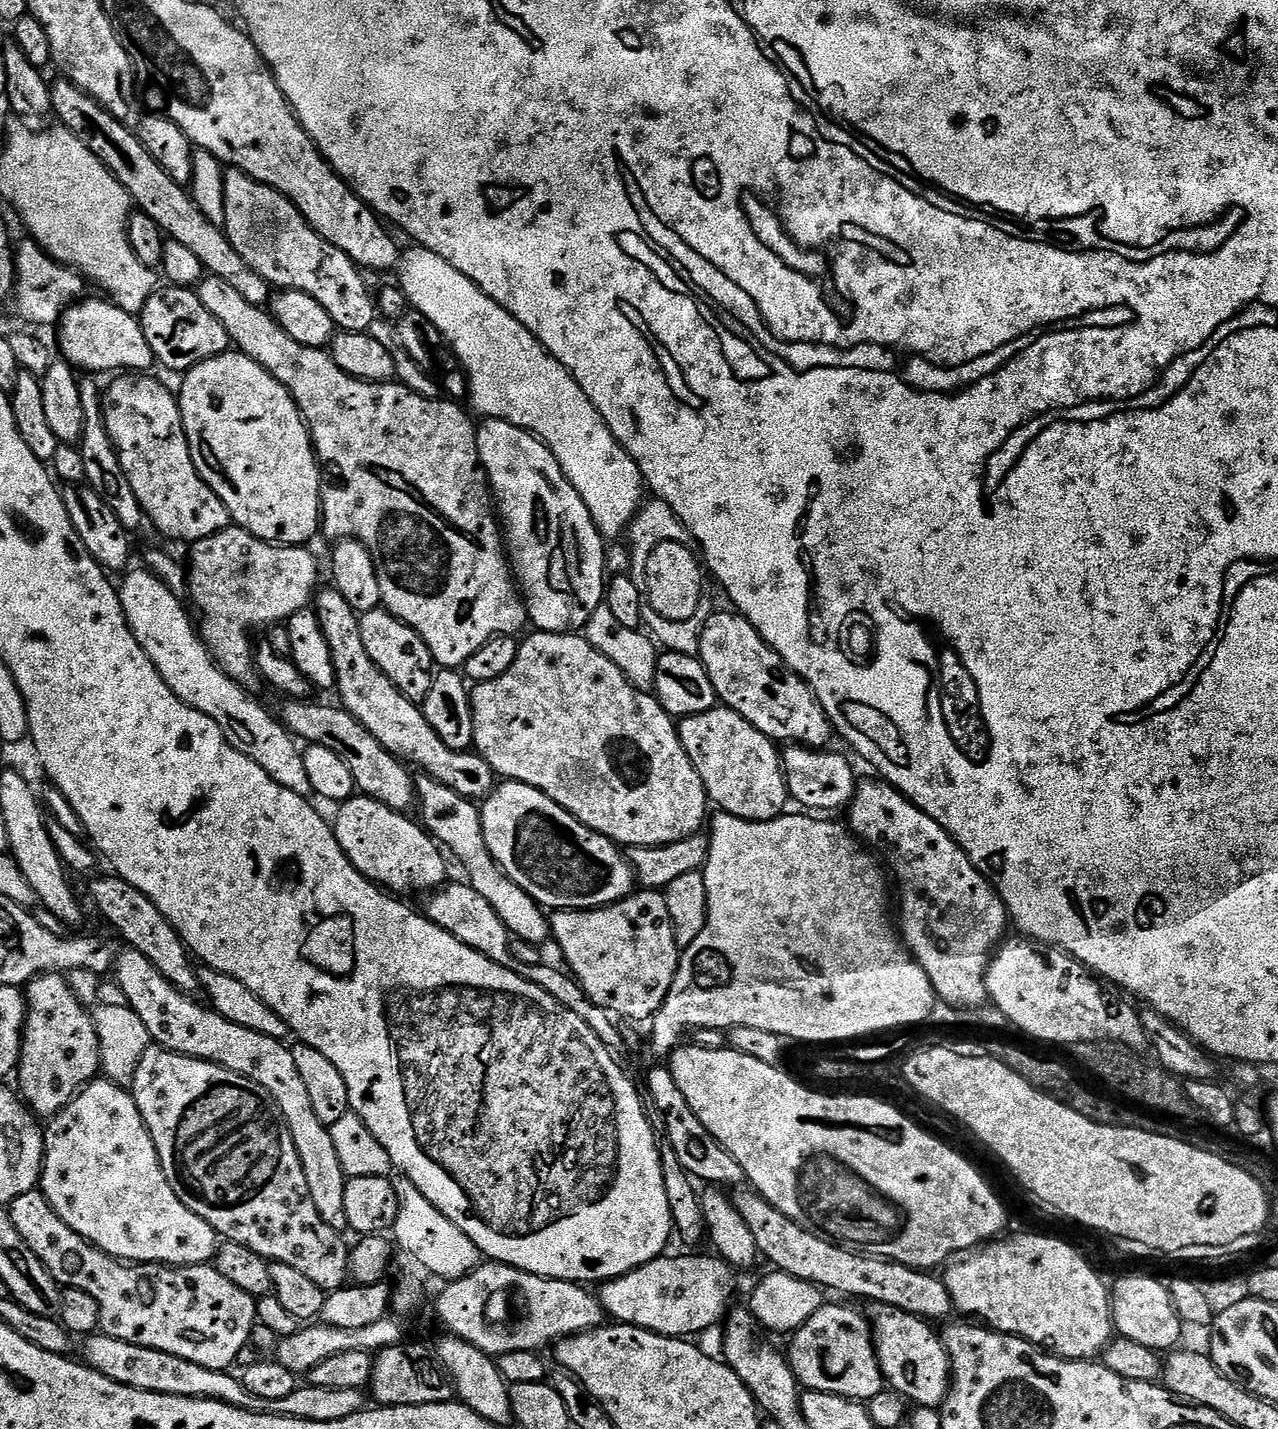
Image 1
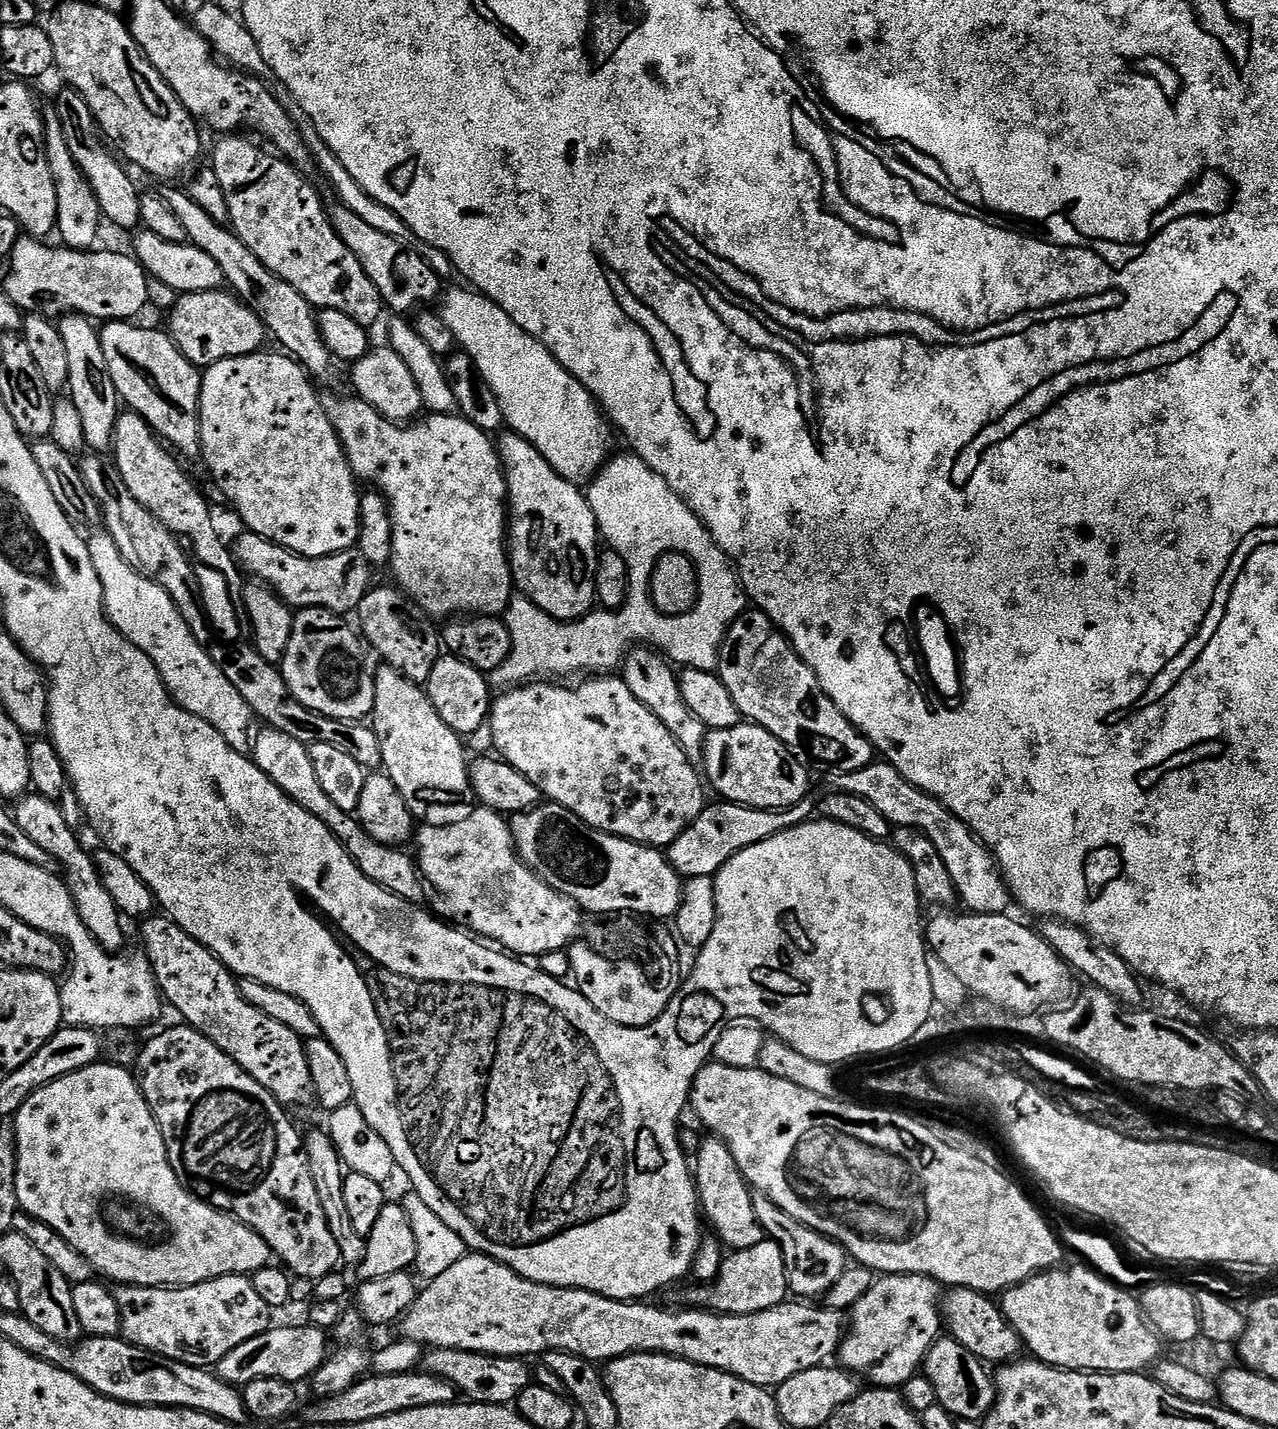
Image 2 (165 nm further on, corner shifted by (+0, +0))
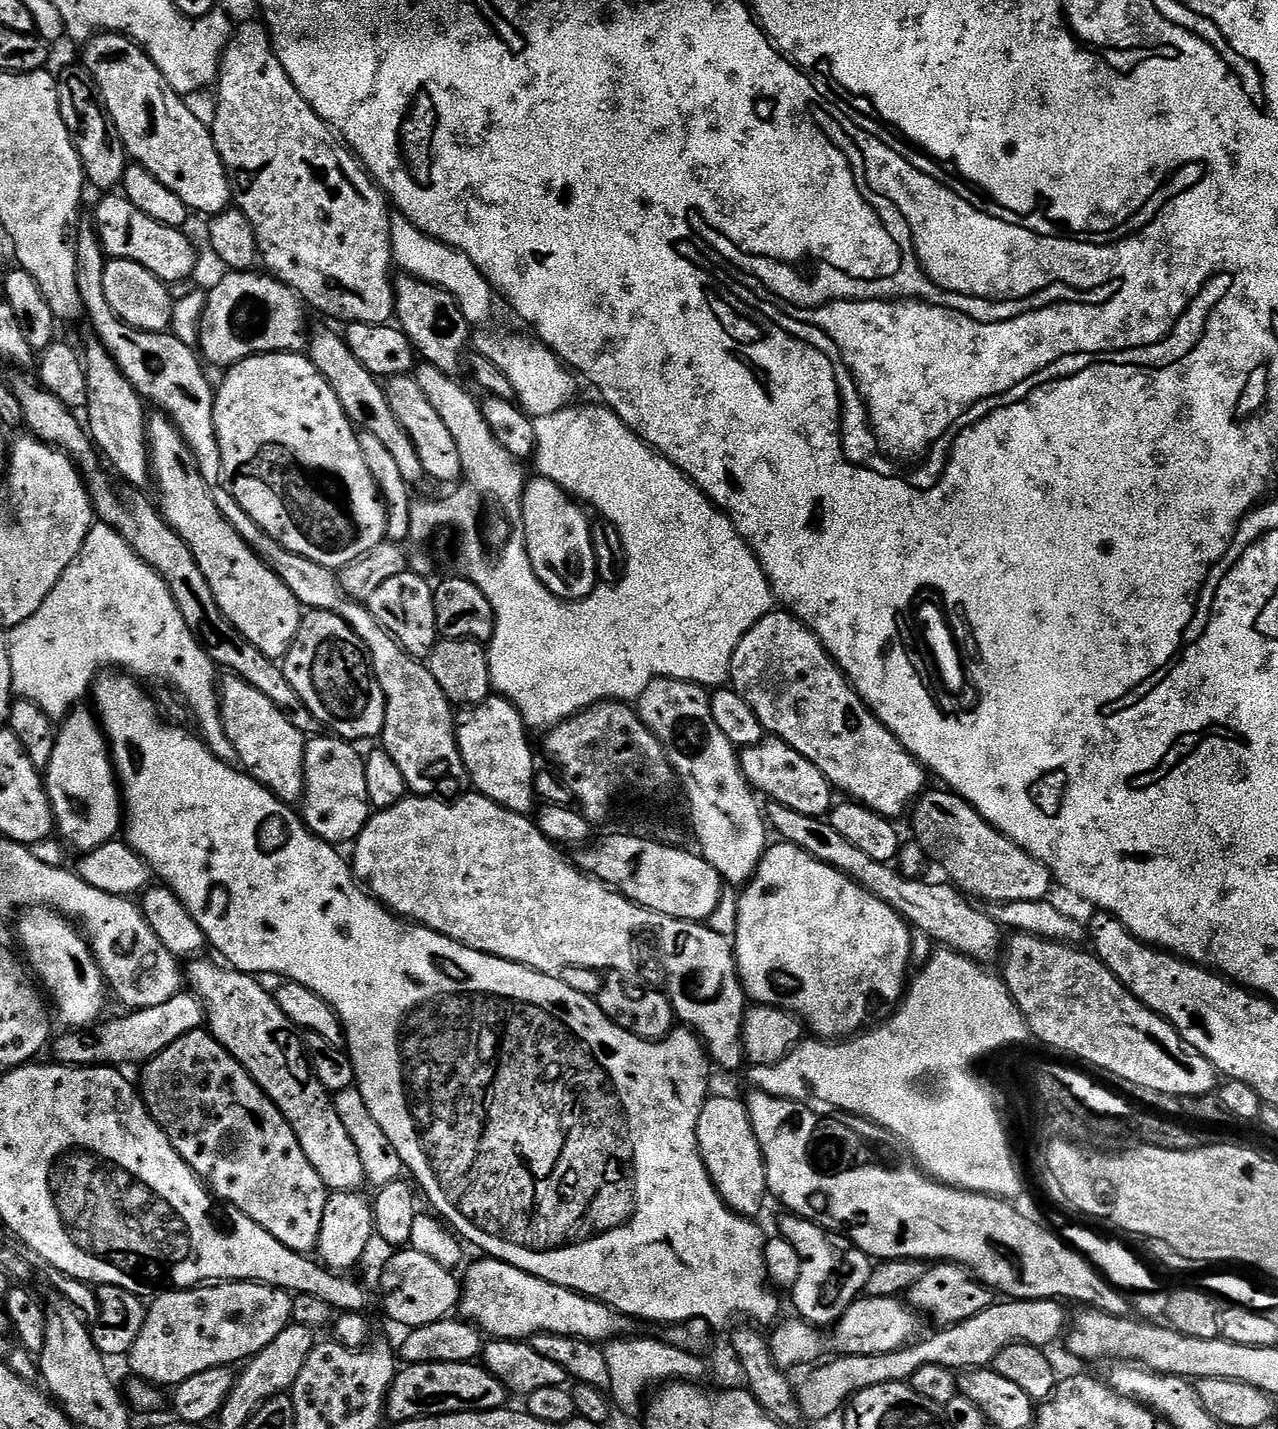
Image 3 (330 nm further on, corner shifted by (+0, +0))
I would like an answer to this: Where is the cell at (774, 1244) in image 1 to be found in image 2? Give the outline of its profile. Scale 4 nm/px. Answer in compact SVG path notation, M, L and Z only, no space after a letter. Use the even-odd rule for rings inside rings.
M952 1288L949 1296L942 1300L942 1320L953 1340L957 1340L966 1350L978 1357L988 1366L1003 1366L1019 1357L1022 1352L1020 1335L1014 1330L1014 1326L1003 1314L1001 1305L996 1304L991 1295L976 1292L972 1288Z

